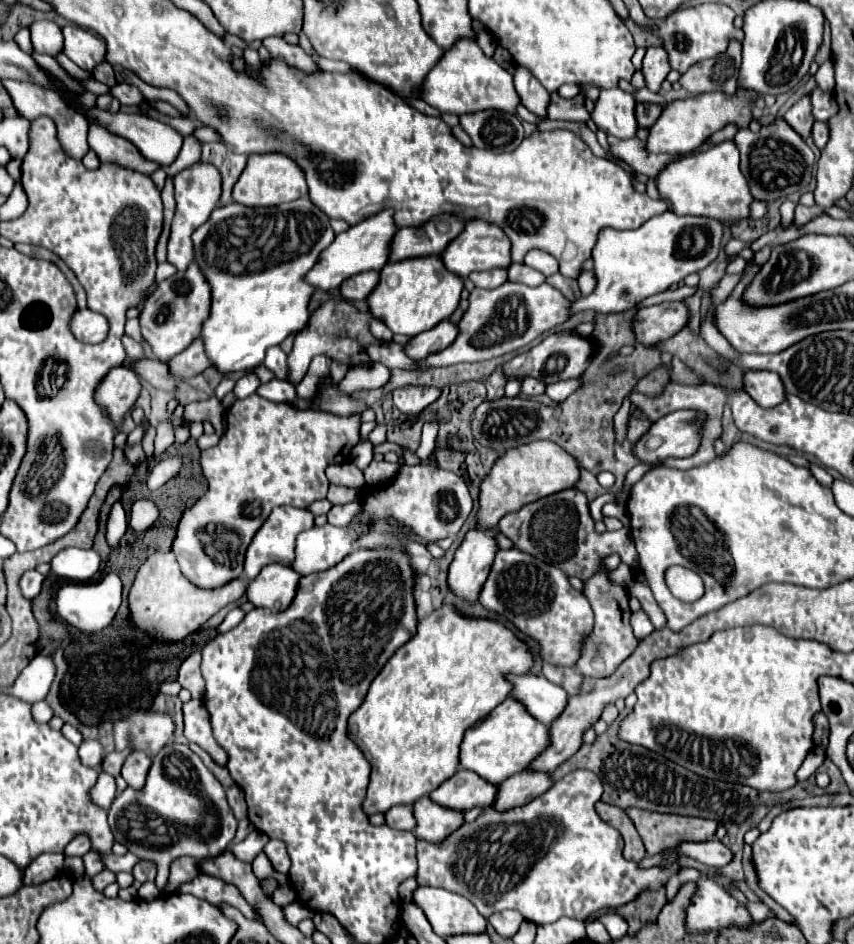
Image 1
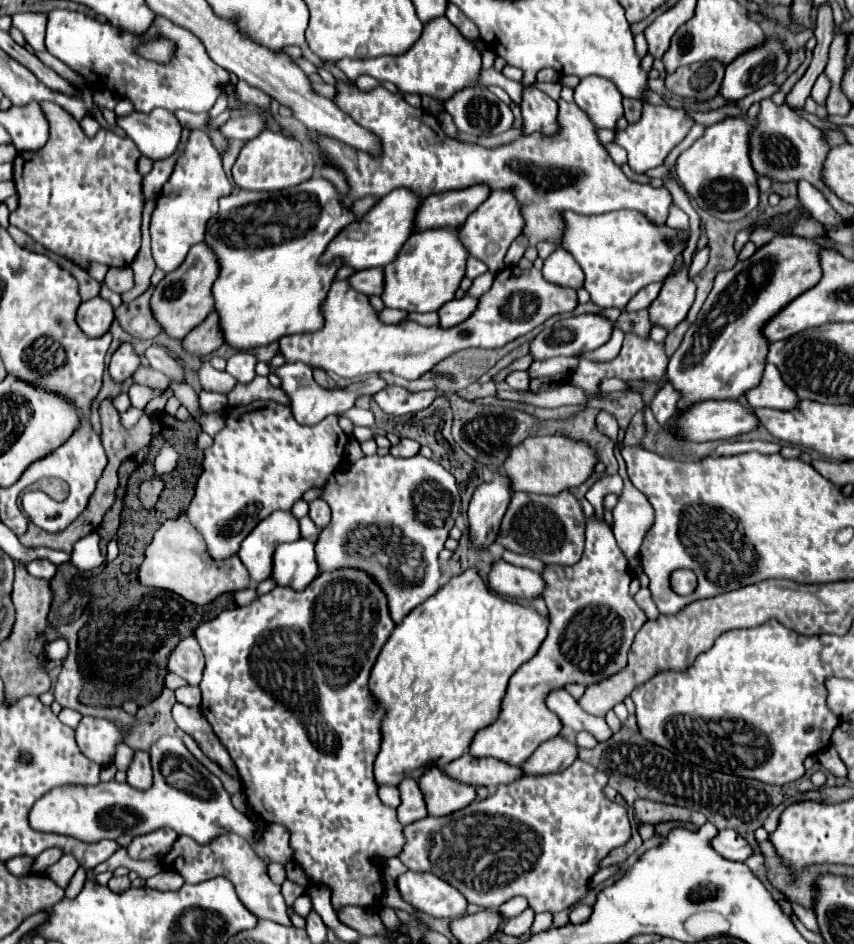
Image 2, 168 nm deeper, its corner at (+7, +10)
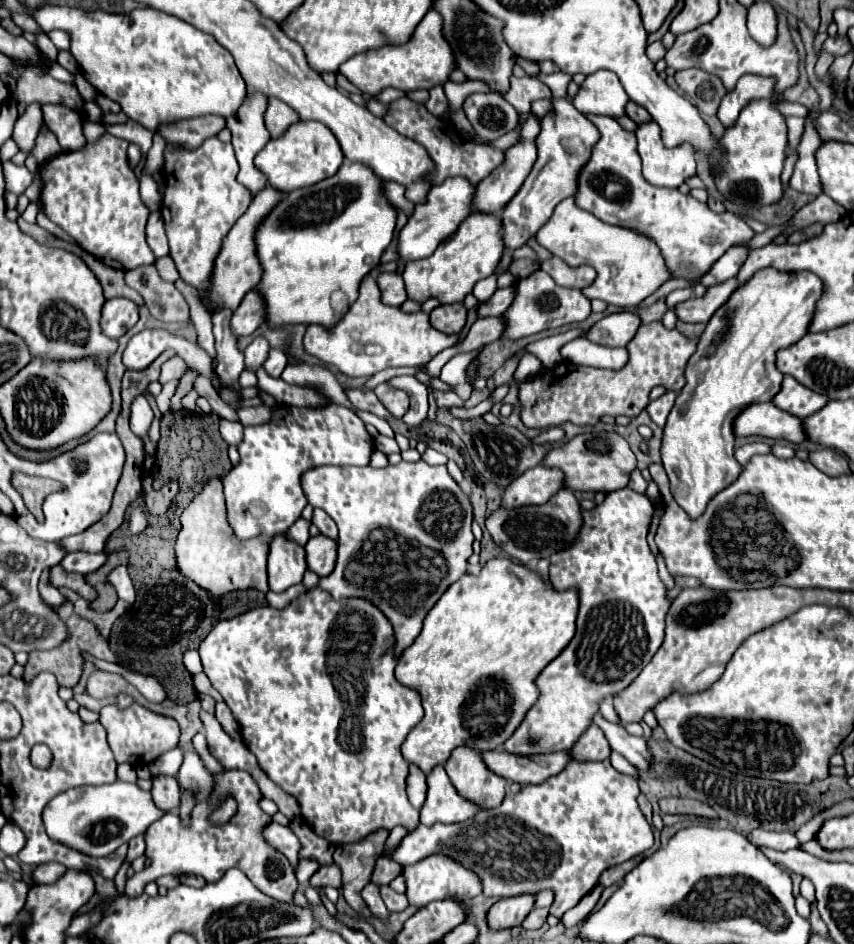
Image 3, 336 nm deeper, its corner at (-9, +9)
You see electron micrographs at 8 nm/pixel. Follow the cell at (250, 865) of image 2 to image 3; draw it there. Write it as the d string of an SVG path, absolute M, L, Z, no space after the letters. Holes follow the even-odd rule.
M224 770L220 774L214 774L214 788L206 800L200 800L194 806L190 814L190 826L184 826L180 816L168 812L146 830L146 856L150 858L150 866L128 878L126 896L128 898L140 896L148 882L166 874L172 876L198 874L204 876L206 882L216 882L228 868L240 868L250 878L250 882L256 888L260 888L260 892L266 892L268 896L280 902L292 900L298 888L298 880L294 876L294 868L288 862L288 858L274 846L270 846L262 834L264 828L272 822L272 816L262 812L262 808L258 806L260 800L262 792L258 784L252 780L252 776L248 776L248 772ZM228 796L238 802L236 814L226 824L220 826L208 822L208 810L220 806L220 802L226 800Z

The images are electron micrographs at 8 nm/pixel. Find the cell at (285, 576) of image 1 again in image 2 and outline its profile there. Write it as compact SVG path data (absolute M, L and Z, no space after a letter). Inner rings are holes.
M298 539L296 543L284 543L274 553L272 563L272 579L278 587L292 587L294 591L302 591L316 579L320 573L314 543L308 539Z

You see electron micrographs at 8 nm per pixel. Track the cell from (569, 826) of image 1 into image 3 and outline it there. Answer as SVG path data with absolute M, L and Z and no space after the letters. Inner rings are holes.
M572 760L568 768L560 772L560 776L552 776L536 786L524 786L518 794L506 796L500 806L482 810L476 818L464 824L418 824L392 850L390 858L404 866L416 864L430 854L448 854L454 860L462 862L466 868L472 868L480 876L486 896L508 898L524 892L536 894L542 888L550 888L556 894L554 904L550 906L550 914L560 918L598 884L598 878L606 868L622 864L624 860L630 860L652 848L652 826L646 822L644 814L638 808L638 794L638 782L632 776L620 774L610 764L610 760Z

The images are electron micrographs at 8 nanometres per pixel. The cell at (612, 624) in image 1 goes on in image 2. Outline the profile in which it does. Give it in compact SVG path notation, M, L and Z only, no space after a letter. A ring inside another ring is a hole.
M590 517L586 521L586 547L584 547L582 559L578 563L574 563L570 567L546 565L542 575L544 575L544 581L548 583L548 591L544 593L544 601L550 611L548 637L540 645L538 653L512 675L496 721L492 725L480 729L470 743L468 753L472 757L492 757L492 759L500 759L508 765L516 765L516 767L522 765L536 751L536 747L540 743L556 737L562 729L560 719L556 719L556 715L552 711L548 711L544 705L546 693L554 687L562 687L562 685L574 683L574 681L590 685L590 683L602 681L602 679L614 675L616 671L620 671L626 663L626 653L632 645L632 639L636 637L636 631L640 631L640 627L646 623L644 613L640 611L640 607L634 603L634 599L628 593L628 585L632 581L628 563L616 545L612 529L604 521L596 521L594 517Z

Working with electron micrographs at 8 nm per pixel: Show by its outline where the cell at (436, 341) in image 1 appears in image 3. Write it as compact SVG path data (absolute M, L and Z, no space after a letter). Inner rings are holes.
M516 286L498 288L490 300L478 306L478 316L502 316L510 308L514 296L516 296Z

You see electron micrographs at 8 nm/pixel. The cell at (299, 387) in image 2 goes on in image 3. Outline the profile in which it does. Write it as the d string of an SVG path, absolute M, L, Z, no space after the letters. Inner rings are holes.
M400 376L400 378L392 378L390 384L394 388L404 390L410 396L410 407L403 417L403 421L412 426L412 428L420 428L426 412L428 412L428 392L426 386L422 382L418 382L414 376Z

